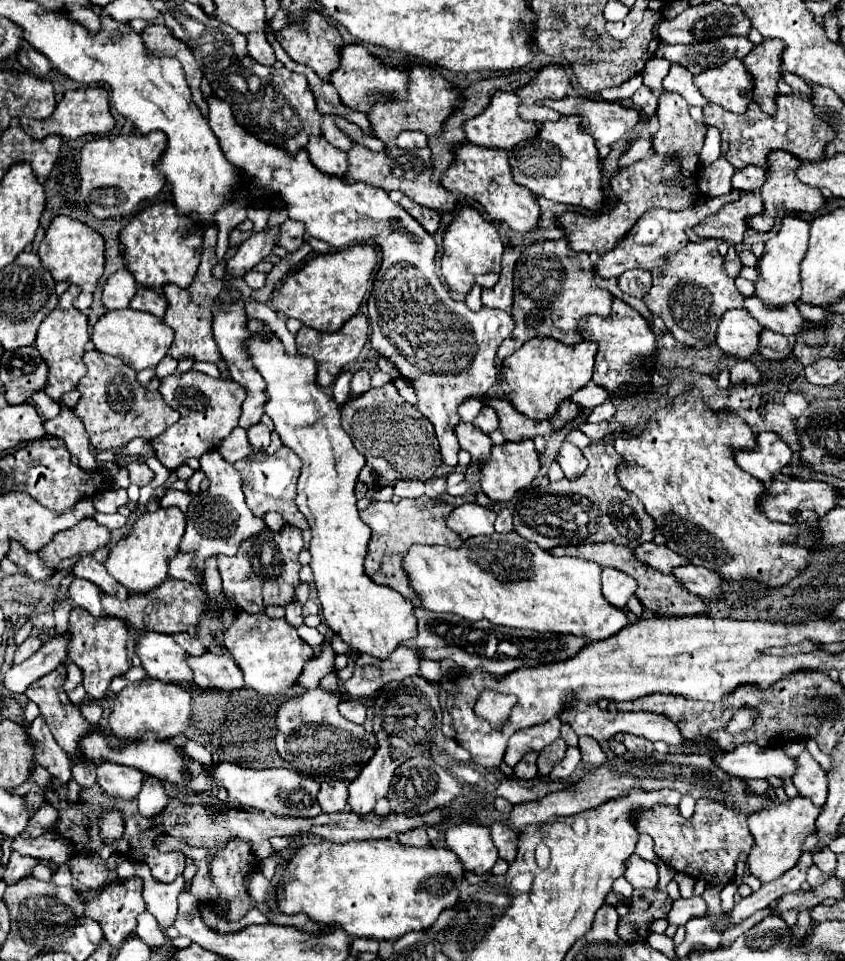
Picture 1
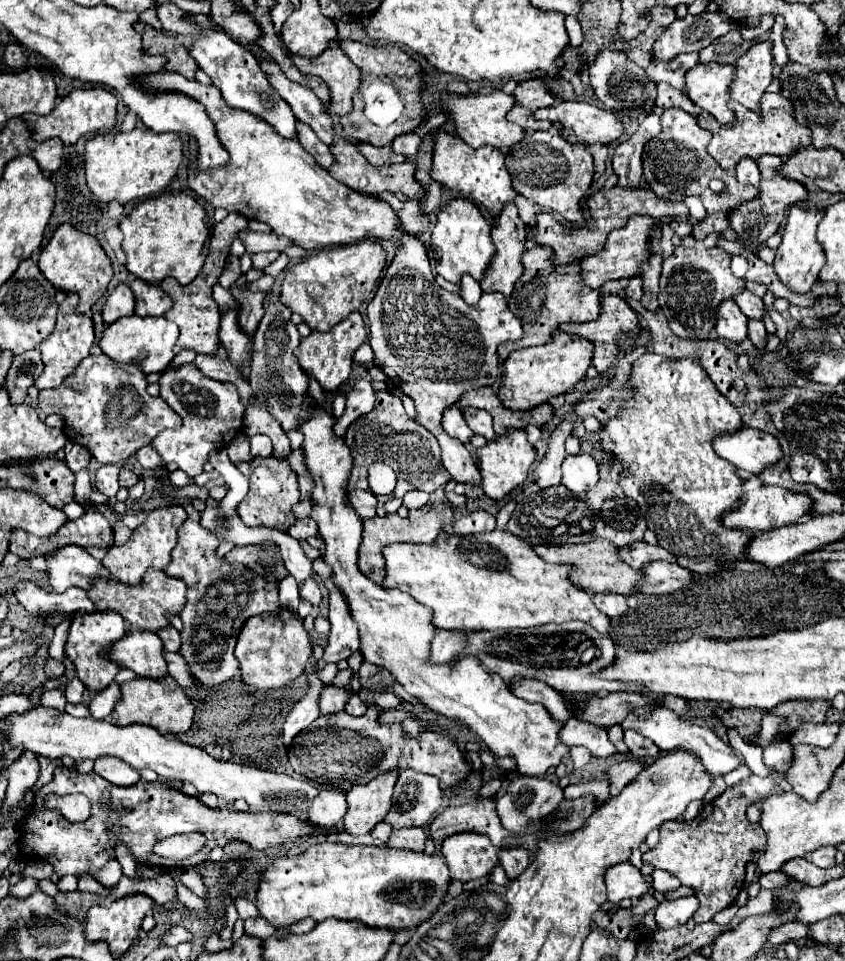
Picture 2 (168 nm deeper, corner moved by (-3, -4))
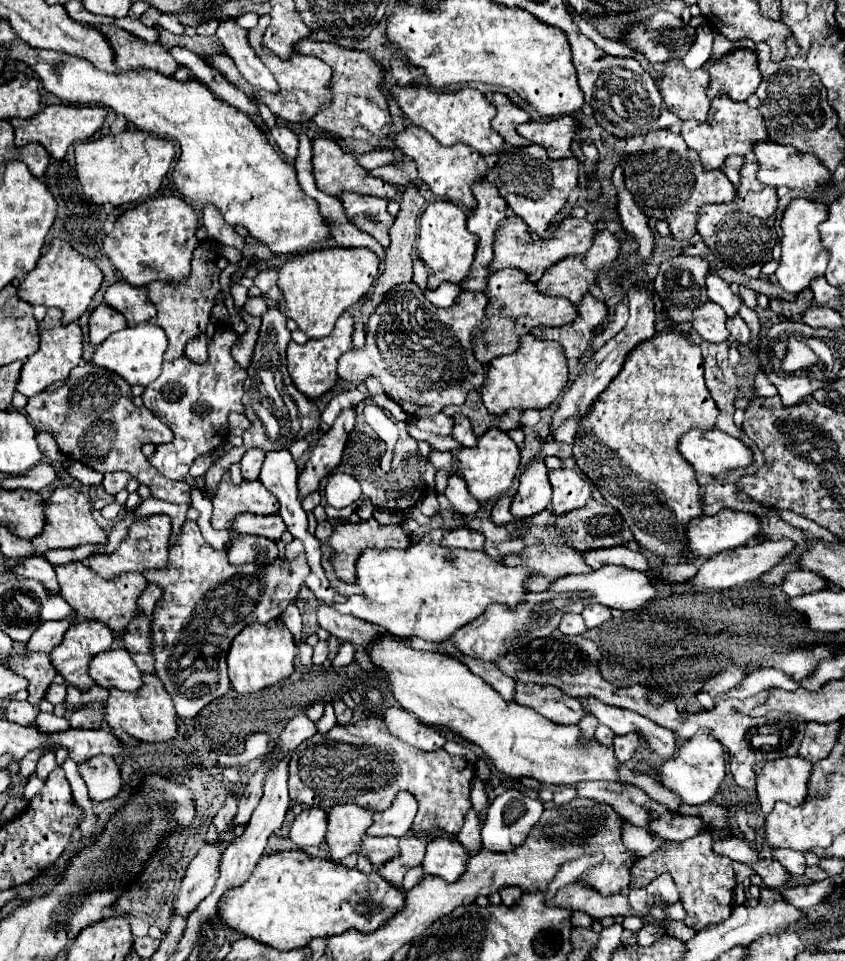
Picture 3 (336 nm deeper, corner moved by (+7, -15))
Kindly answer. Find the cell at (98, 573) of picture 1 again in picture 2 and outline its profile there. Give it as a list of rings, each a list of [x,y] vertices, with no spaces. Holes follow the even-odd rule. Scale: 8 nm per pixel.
[[[67,545],[67,549],[59,549],[59,553],[51,553],[51,557],[45,559],[49,583],[57,593],[67,591],[69,587],[89,589],[89,579],[109,577],[103,563],[77,545]]]

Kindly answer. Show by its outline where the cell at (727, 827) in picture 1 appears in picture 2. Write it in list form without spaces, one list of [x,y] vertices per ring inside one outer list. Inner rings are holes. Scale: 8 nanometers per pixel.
[[[749,775],[739,785],[725,789],[717,799],[715,807],[705,805],[699,819],[691,823],[667,821],[661,825],[661,841],[653,851],[643,853],[643,863],[669,871],[681,879],[683,885],[695,889],[701,905],[695,911],[695,923],[711,921],[715,913],[733,905],[739,891],[743,889],[745,867],[753,859],[751,849],[765,849],[767,837],[759,823],[749,823],[747,807],[769,797],[775,789],[775,781],[761,779],[759,775]]]

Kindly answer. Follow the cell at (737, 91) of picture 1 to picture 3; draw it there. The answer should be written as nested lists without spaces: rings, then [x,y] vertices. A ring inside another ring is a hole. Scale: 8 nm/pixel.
[[[681,60],[663,66],[665,78],[659,82],[665,106],[681,120],[705,122],[711,100],[707,98],[709,72],[705,68],[687,70]]]

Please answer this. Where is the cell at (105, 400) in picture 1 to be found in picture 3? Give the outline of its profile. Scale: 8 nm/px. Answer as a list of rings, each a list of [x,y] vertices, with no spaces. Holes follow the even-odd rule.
[[[81,362],[77,368],[73,368],[67,380],[55,382],[45,392],[29,398],[25,412],[37,430],[53,434],[53,438],[59,444],[59,450],[67,454],[69,458],[75,458],[103,474],[115,472],[115,470],[129,472],[139,482],[147,484],[151,494],[157,496],[159,500],[189,504],[191,486],[187,482],[173,482],[173,486],[165,486],[167,478],[161,476],[141,452],[141,446],[147,442],[151,444],[171,442],[173,440],[171,428],[163,424],[145,406],[139,406],[139,408],[133,406],[131,386],[119,374],[99,368],[91,362]],[[83,394],[97,394],[99,406],[97,402],[91,402],[91,404],[81,402],[79,396]]]

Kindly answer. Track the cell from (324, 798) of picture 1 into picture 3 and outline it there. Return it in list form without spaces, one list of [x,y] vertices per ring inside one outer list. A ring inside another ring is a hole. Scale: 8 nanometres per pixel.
[[[307,806],[295,816],[289,830],[289,838],[299,846],[321,846],[327,832],[327,810],[319,806]]]

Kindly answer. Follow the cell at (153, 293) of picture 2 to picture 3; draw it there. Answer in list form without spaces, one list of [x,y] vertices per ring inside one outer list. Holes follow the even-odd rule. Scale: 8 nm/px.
[[[127,282],[113,284],[105,292],[105,302],[109,306],[113,306],[115,310],[119,310],[127,318],[129,326],[147,322],[157,314],[157,310],[153,308],[153,304],[147,298],[145,288],[133,288]]]

